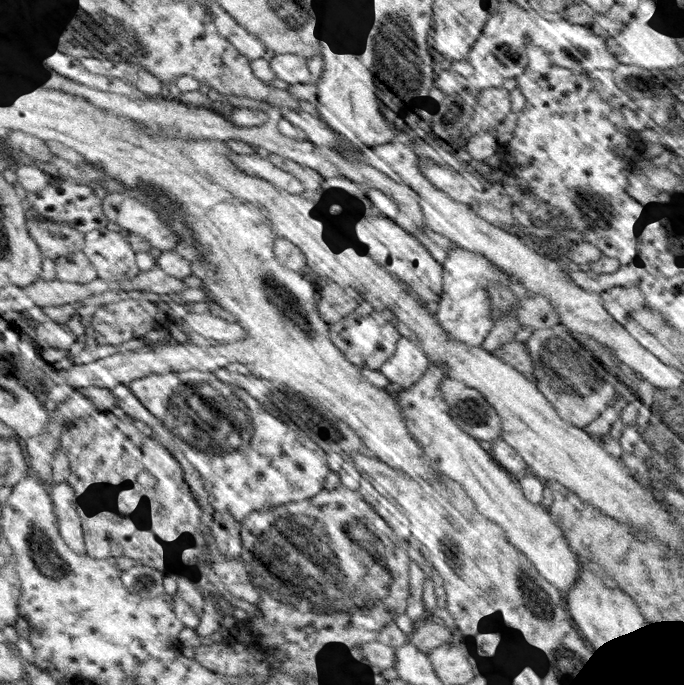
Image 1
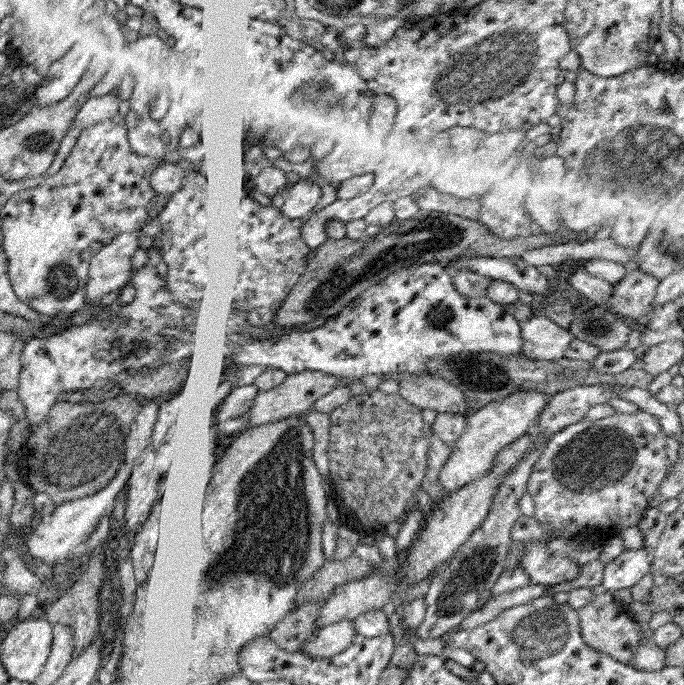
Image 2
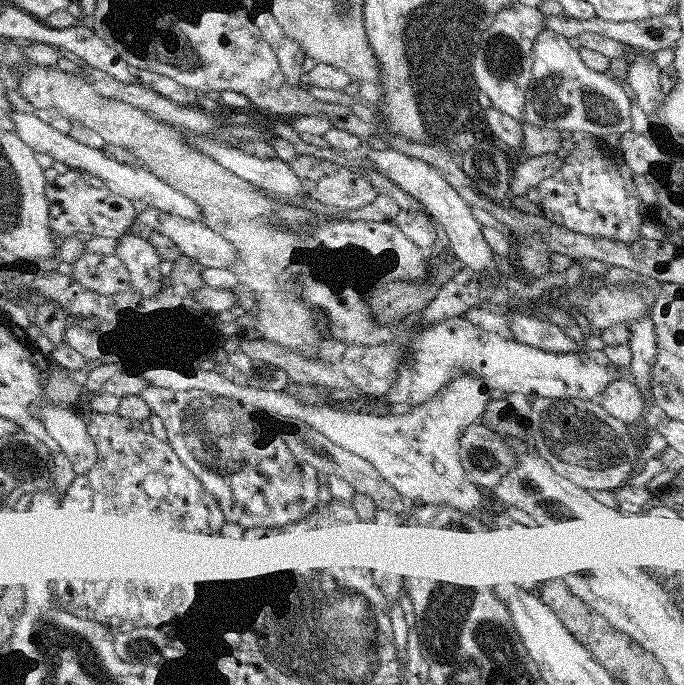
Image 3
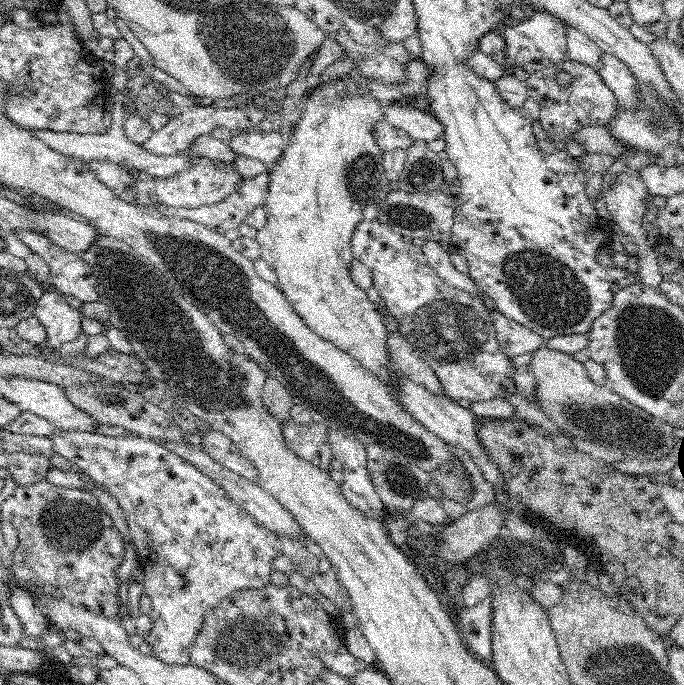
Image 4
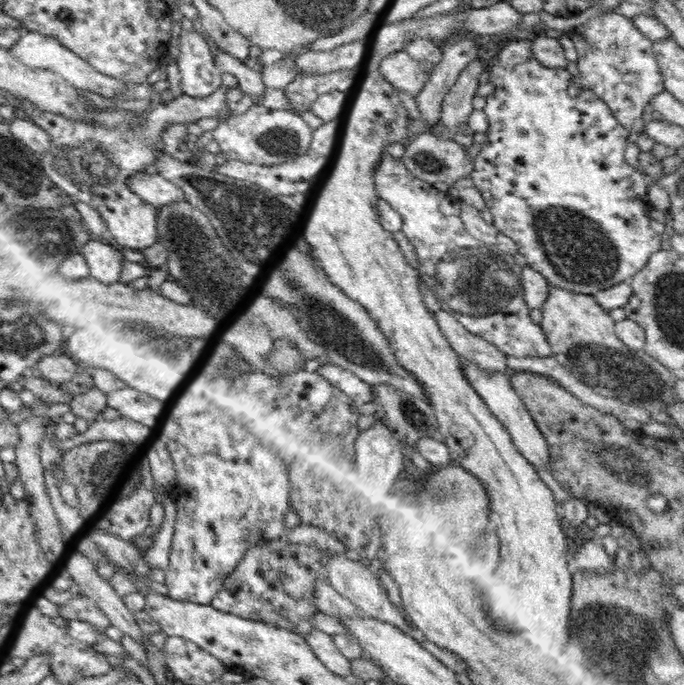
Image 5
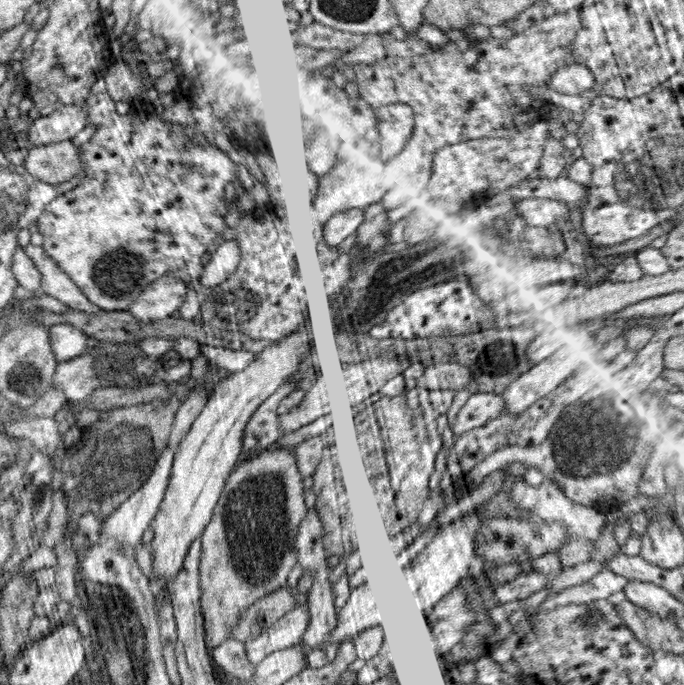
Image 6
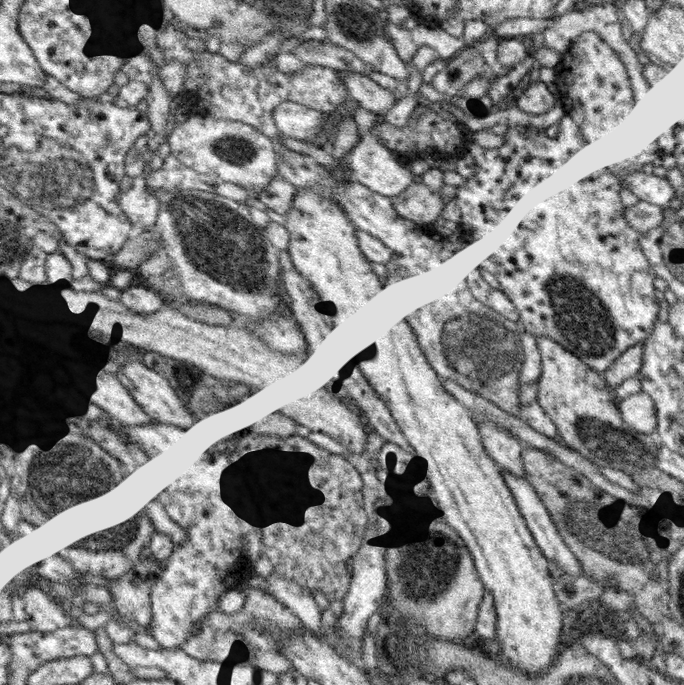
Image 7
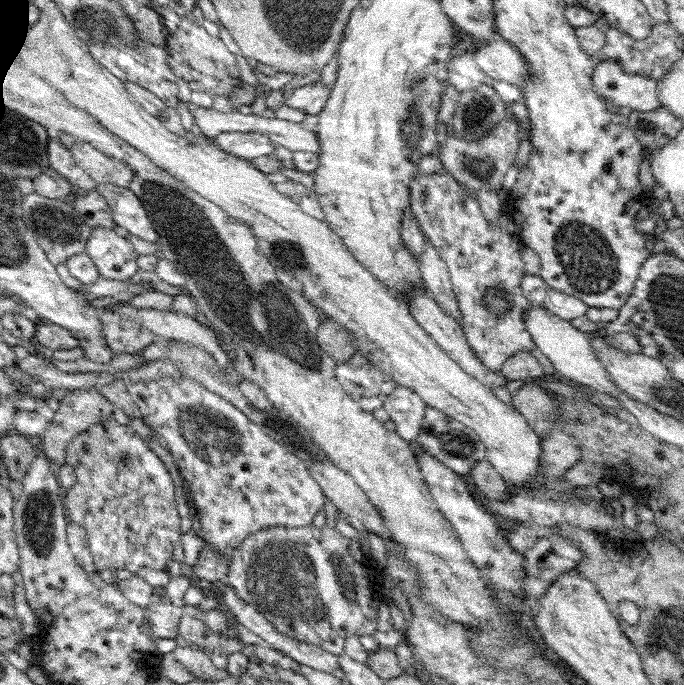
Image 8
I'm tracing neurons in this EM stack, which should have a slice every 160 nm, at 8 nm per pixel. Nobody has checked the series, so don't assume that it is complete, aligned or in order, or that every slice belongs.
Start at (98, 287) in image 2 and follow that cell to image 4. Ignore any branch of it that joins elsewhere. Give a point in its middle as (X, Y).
(565, 392)

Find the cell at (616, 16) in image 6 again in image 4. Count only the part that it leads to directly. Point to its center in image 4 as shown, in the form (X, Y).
(54, 84)

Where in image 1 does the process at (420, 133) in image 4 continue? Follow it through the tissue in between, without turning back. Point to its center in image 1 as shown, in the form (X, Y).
(499, 54)

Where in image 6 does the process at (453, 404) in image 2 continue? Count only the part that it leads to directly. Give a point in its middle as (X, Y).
(444, 375)

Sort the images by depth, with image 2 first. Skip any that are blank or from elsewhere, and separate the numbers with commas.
2, 6, 7, 5, 4, 8, 1, 3

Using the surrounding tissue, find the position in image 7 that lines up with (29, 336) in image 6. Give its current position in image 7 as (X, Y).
(682, 412)

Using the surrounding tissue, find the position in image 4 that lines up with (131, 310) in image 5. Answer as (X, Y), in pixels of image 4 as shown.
(78, 362)

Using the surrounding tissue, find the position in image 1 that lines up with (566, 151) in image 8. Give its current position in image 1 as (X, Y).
(547, 112)

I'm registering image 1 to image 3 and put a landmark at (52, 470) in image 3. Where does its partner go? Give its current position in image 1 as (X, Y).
(36, 473)

